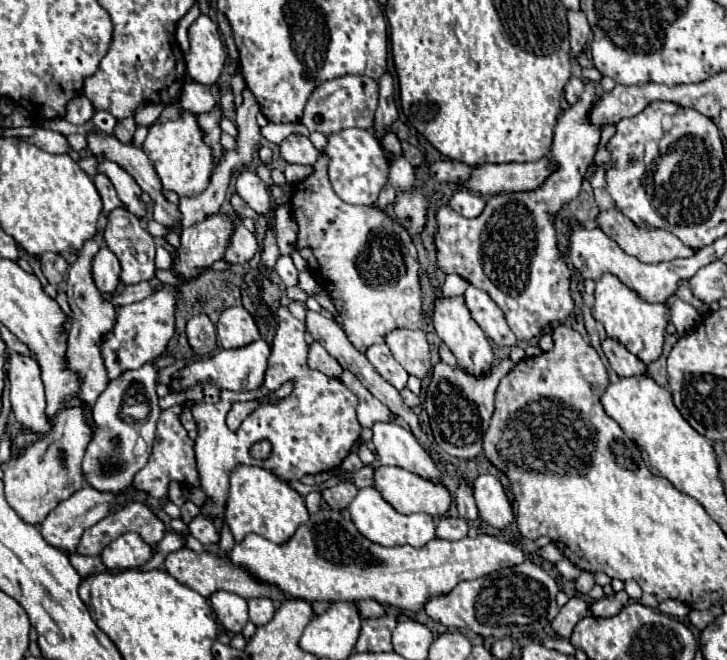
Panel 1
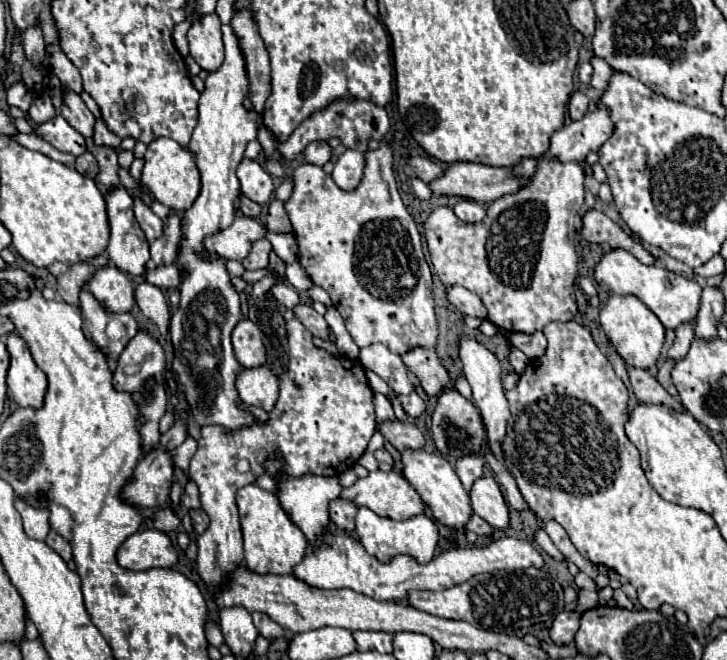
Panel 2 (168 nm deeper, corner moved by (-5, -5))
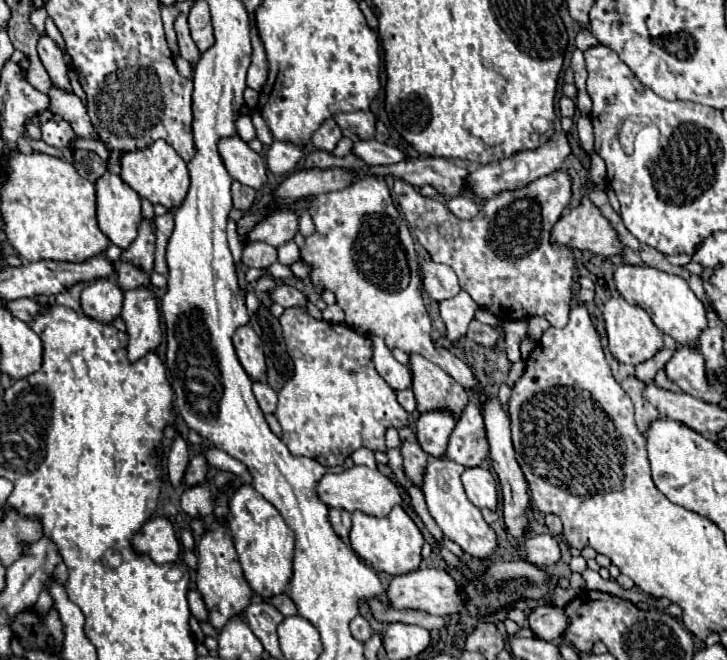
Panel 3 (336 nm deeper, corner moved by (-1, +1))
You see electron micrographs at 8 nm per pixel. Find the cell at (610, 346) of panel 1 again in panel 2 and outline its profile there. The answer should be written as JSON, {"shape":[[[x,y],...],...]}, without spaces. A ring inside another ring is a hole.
{"shape":[[[628,368],[628,374],[630,374],[630,382],[632,382],[632,388],[636,392],[638,402],[664,404],[664,406],[672,406],[672,410],[684,410],[684,406],[676,398],[672,398],[648,370]]]}

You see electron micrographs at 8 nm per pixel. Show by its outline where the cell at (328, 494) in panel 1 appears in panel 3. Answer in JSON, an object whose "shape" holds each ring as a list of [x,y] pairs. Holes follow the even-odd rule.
{"shape":[[[330,508],[330,524],[334,528],[334,532],[346,540],[350,534],[350,512],[346,510],[338,510],[338,508]]]}

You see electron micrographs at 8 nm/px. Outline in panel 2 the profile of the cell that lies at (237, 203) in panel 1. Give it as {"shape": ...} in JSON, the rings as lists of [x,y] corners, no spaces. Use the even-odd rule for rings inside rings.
{"shape":[[[240,196],[240,210],[248,218],[258,218],[260,216],[260,204],[256,204],[256,202],[252,202],[250,198],[244,198],[244,196]]]}

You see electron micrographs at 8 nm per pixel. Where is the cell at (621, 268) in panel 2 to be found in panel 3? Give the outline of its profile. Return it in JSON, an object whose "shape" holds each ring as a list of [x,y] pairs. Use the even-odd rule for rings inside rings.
{"shape":[[[622,264],[614,270],[612,278],[614,278],[618,292],[624,296],[624,300],[632,306],[644,308],[654,318],[654,324],[664,334],[670,334],[678,344],[694,346],[696,336],[700,336],[700,332],[708,326],[706,308],[696,298],[696,294],[690,290],[690,286],[684,278],[674,276],[674,274],[666,274],[666,272],[650,268],[646,264],[638,264],[638,266]]]}

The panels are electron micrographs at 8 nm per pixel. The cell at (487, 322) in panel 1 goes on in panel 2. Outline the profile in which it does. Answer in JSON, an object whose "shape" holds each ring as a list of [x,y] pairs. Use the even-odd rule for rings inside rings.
{"shape":[[[450,286],[448,288],[448,302],[466,316],[478,316],[484,320],[488,316],[480,298],[476,294],[472,294],[470,290],[466,290],[464,286]]]}

